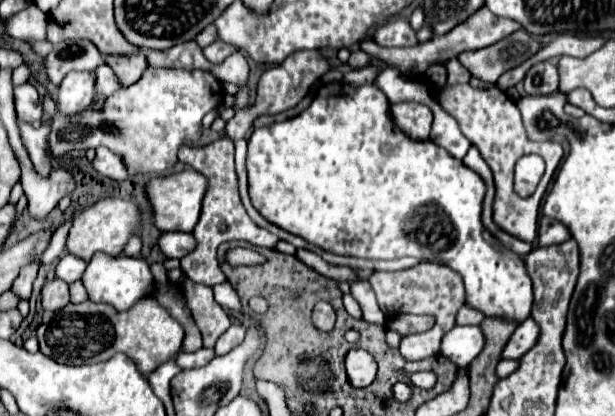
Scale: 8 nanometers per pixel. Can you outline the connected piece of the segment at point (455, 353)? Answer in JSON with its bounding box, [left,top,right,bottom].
[440,326,484,368]

